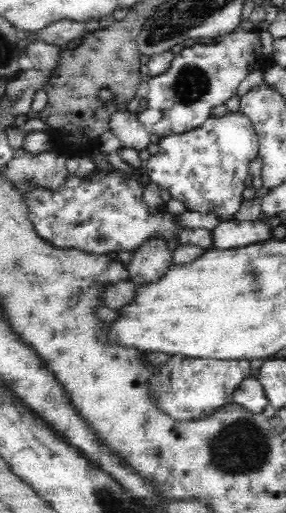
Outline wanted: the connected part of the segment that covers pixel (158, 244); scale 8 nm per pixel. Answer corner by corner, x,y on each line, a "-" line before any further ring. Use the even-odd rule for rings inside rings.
152,236
141,243
133,252
133,259
127,268
129,280
134,283
146,283
157,280
172,265
172,253
167,245
167,238

